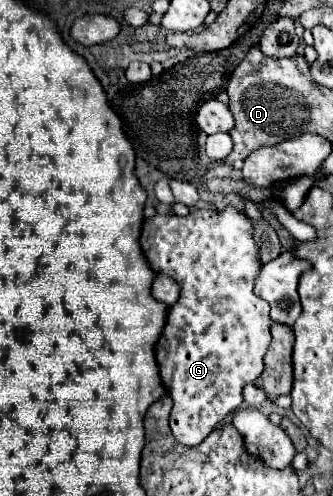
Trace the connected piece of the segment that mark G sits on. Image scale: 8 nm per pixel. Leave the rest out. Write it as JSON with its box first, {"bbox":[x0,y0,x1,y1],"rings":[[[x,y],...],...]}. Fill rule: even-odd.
{"bbox":[140,208,270,446],"rings":[[[236,208],[224,212],[194,210],[188,216],[154,216],[144,220],[140,244],[150,266],[158,274],[174,278],[182,292],[180,300],[170,306],[164,332],[156,344],[156,360],[162,382],[174,402],[170,412],[170,428],[174,438],[184,446],[198,446],[218,422],[234,412],[242,402],[242,388],[254,382],[264,370],[264,354],[270,344],[270,306],[260,300],[252,288],[256,272],[260,272],[258,244],[252,238],[252,222]]]}

